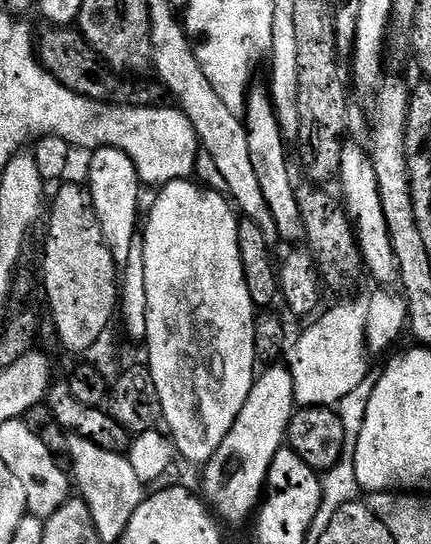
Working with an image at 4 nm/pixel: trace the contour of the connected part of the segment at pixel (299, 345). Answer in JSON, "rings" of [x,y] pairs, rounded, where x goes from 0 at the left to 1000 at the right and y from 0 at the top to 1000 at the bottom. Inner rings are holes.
{"rings":[[[784,557],[768,572],[752,572],[684,631],[680,625],[668,645],[668,673],[682,702],[682,739],[694,750],[775,748],[791,733],[807,730],[807,722],[817,722],[835,700],[845,700],[852,682],[863,675],[863,667],[849,662],[852,559]]]}

